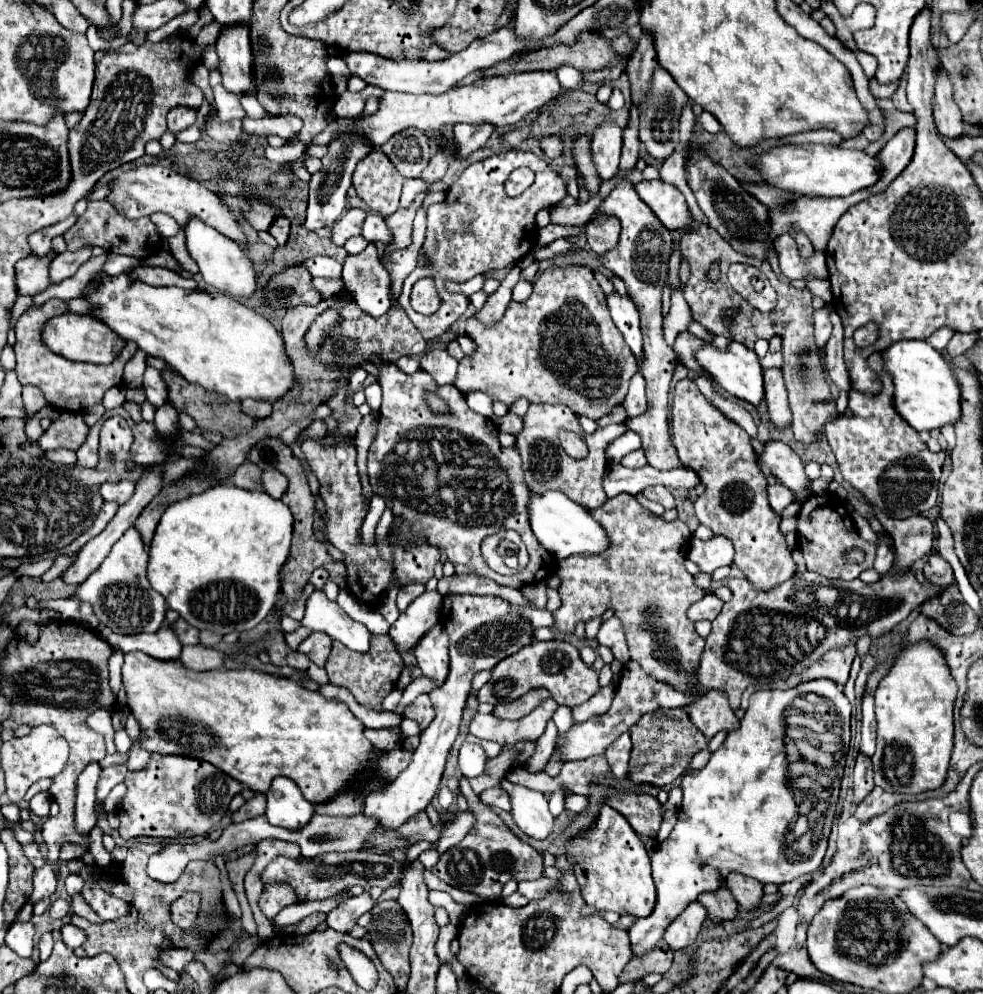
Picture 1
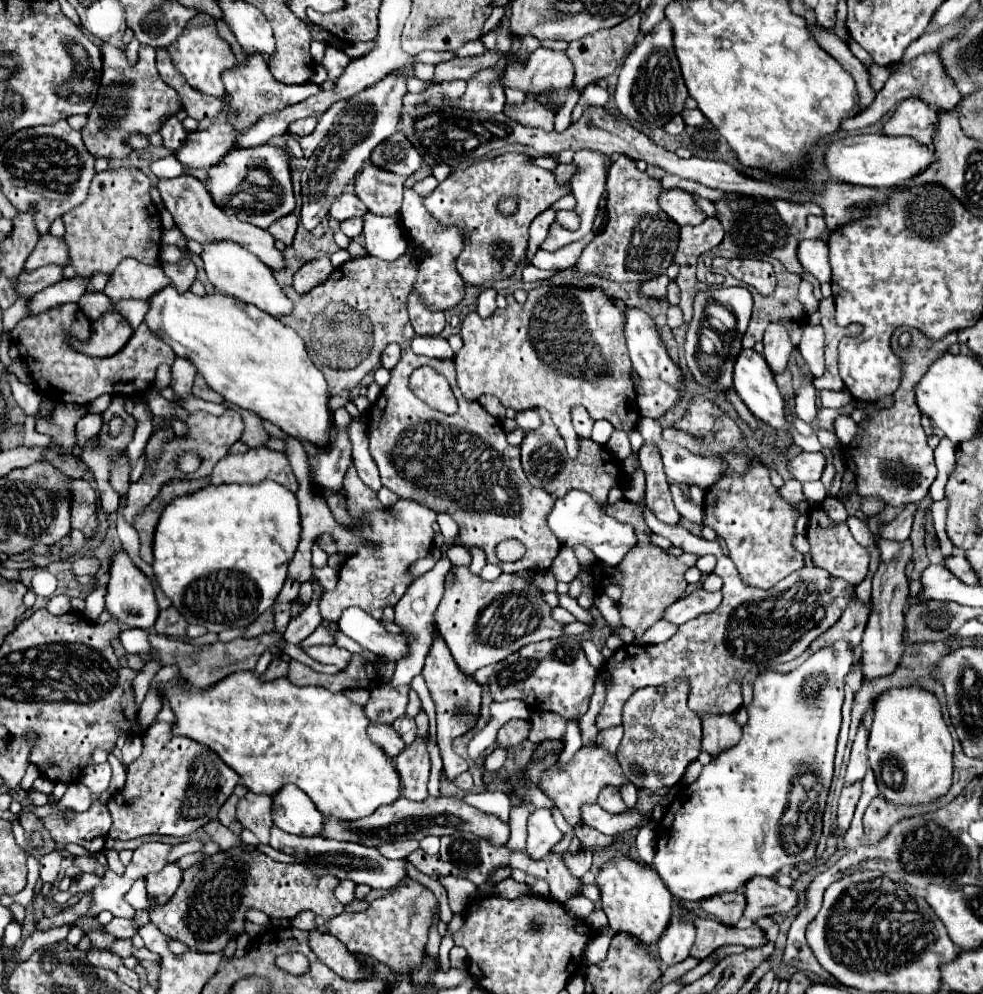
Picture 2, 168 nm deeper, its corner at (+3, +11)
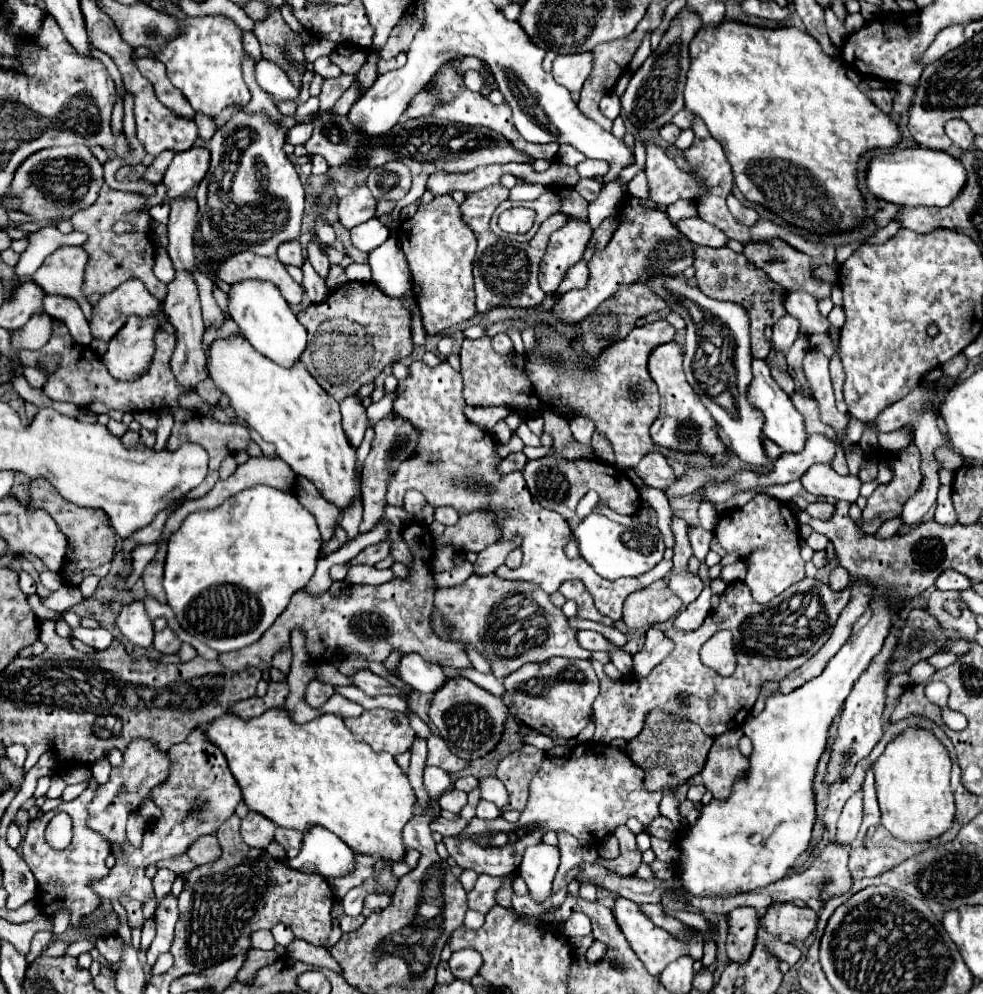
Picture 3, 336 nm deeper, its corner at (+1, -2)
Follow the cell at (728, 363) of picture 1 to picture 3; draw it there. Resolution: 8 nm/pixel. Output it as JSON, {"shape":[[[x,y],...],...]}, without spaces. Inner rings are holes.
{"shape":[[[753,358],[753,382],[749,386],[749,400],[763,412],[765,426],[763,434],[773,440],[777,446],[781,446],[785,452],[801,452],[805,448],[805,442],[809,438],[805,430],[803,416],[795,410],[791,404],[791,398],[777,386],[777,382],[769,374],[769,364],[761,358]]]}

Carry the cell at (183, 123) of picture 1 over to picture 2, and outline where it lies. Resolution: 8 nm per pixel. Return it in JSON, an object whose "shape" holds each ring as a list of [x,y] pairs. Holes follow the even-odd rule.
{"shape":[[[173,115],[173,119],[165,119],[163,127],[161,127],[161,137],[163,137],[163,145],[167,149],[179,149],[187,137],[187,131],[183,129],[181,121]]]}

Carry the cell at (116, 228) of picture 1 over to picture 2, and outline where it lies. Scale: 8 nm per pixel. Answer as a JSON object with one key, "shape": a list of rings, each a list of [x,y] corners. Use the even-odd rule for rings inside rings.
{"shape":[[[107,169],[93,177],[85,203],[63,215],[65,243],[77,275],[89,277],[93,273],[113,273],[125,259],[133,257],[141,263],[157,265],[161,243],[161,217],[159,209],[149,195],[151,181],[139,169]]]}

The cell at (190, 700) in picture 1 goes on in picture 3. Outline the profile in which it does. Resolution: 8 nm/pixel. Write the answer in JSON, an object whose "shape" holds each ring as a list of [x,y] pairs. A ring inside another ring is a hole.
{"shape":[[[285,708],[267,710],[263,716],[243,722],[227,712],[205,726],[209,740],[219,746],[229,762],[229,768],[243,790],[243,802],[249,810],[269,818],[275,826],[307,832],[313,826],[323,826],[337,834],[353,852],[377,856],[385,862],[399,862],[405,856],[401,838],[403,826],[413,816],[415,794],[391,754],[377,754],[369,744],[357,740],[337,714],[323,714],[307,724],[295,724]]]}

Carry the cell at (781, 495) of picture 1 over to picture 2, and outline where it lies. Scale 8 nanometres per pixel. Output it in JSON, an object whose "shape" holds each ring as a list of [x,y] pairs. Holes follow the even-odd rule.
{"shape":[[[791,479],[791,481],[785,481],[783,487],[779,487],[779,495],[787,501],[787,503],[799,503],[803,501],[803,491],[801,491],[801,483]]]}

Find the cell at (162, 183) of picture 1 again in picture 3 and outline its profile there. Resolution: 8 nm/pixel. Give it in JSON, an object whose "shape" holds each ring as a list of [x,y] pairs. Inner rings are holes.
{"shape":[[[241,252],[225,262],[217,264],[217,276],[225,284],[237,284],[239,280],[267,280],[273,282],[289,304],[303,302],[303,288],[287,274],[287,268],[277,258],[263,258],[253,252]]]}

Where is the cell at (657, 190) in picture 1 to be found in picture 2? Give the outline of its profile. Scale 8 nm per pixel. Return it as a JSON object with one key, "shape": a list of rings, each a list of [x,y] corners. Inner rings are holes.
{"shape":[[[661,189],[659,207],[677,223],[677,225],[699,225],[707,217],[705,211],[693,201],[687,191],[681,189]]]}

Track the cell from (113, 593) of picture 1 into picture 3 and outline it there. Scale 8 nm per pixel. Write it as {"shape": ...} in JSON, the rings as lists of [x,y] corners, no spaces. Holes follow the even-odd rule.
{"shape":[[[131,602],[123,606],[117,618],[117,628],[135,646],[149,648],[153,642],[153,624],[141,602]]]}

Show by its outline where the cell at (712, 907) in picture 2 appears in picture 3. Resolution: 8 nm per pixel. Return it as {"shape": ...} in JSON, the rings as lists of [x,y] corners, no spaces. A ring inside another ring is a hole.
{"shape":[[[751,906],[735,908],[729,914],[727,956],[731,962],[745,964],[751,958],[751,952],[753,952],[755,940],[757,940],[755,926],[759,930],[759,914],[755,914],[755,908],[751,908]]]}

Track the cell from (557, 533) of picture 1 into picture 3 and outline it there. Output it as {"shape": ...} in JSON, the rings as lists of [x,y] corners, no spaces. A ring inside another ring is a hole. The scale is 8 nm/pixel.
{"shape":[[[589,514],[575,530],[573,536],[579,542],[581,556],[593,566],[593,570],[607,578],[627,578],[627,576],[641,576],[649,572],[653,566],[657,566],[663,560],[665,554],[665,542],[657,526],[623,526],[617,522],[611,522],[609,518],[601,514]]]}

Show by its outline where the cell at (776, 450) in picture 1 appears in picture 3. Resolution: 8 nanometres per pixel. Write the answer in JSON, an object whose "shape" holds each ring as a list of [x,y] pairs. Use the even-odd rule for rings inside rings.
{"shape":[[[813,464],[801,478],[803,488],[813,496],[825,496],[835,500],[845,500],[849,504],[857,502],[861,480],[857,476],[841,476],[829,464]]]}

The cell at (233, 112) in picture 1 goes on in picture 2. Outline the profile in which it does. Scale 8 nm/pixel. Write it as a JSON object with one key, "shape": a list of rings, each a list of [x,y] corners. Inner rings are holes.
{"shape":[[[188,21],[181,39],[177,39],[177,43],[173,43],[169,47],[169,53],[173,55],[173,63],[181,71],[181,75],[187,79],[187,83],[193,89],[199,89],[201,93],[207,93],[207,95],[223,95],[225,87],[221,81],[221,71],[227,67],[233,67],[237,63],[229,43],[217,37],[215,25],[199,27],[199,25],[188,25]]]}

